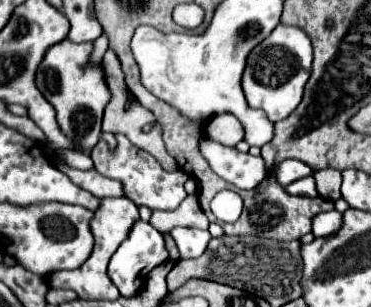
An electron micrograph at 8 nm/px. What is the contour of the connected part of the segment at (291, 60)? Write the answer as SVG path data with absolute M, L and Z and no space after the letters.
M277 25L277 29L265 41L261 41L247 59L241 85L249 107L263 109L273 123L285 119L291 111L297 109L301 101L303 87L311 75L311 61L313 49L309 37L297 27Z

